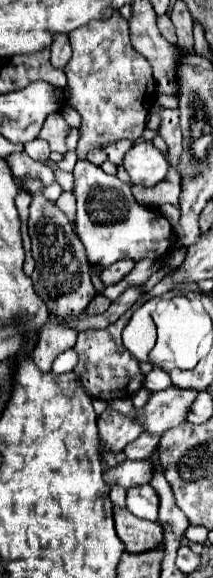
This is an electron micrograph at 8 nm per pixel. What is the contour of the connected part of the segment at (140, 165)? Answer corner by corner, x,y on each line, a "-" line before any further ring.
138,141
132,145
132,149
124,155
122,165
130,175
130,183
142,187
154,187
166,177
168,171
164,155
150,141

